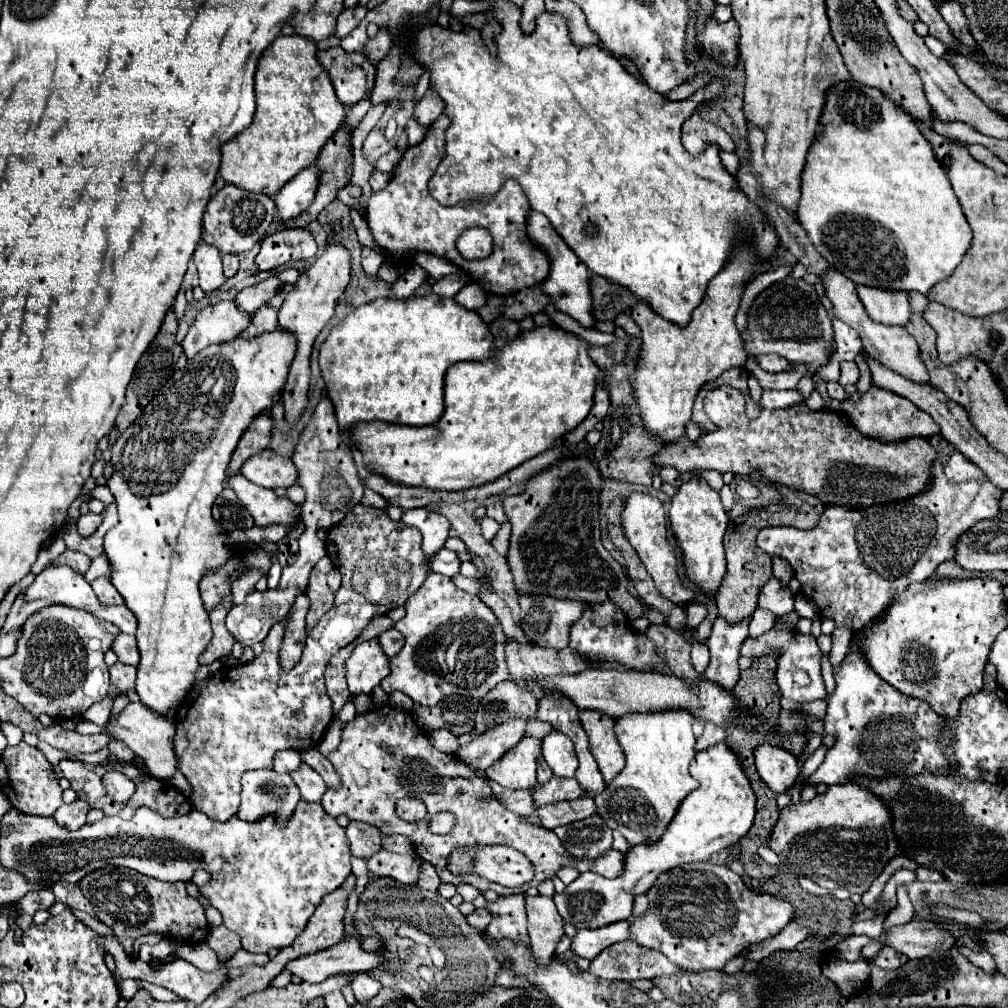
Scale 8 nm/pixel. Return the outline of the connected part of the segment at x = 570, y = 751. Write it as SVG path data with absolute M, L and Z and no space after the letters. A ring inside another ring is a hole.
M553 731L543 739L543 757L555 777L573 777L577 769L577 757L573 743L567 735Z

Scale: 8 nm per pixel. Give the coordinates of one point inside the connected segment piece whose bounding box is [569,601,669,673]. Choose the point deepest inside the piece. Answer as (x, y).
(603, 633)

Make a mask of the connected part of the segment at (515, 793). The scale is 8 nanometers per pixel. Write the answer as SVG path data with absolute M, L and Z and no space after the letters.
M494 781L489 782L491 788L496 788L496 795L499 802L509 811L517 815L526 816L535 812L531 791L503 788Z

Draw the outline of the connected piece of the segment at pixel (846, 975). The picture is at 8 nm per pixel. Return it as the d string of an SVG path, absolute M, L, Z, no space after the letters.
M831 959L823 963L821 969L823 969L823 975L839 987L841 997L849 997L855 991L859 991L859 987L863 987L869 977L869 965L865 961L847 963L841 959Z

